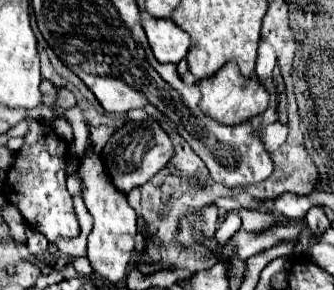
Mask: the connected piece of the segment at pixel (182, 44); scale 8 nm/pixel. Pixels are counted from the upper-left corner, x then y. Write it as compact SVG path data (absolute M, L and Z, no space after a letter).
M150 17L142 21L142 27L146 31L152 53L160 63L178 63L182 57L186 57L190 47L190 37L170 19Z

